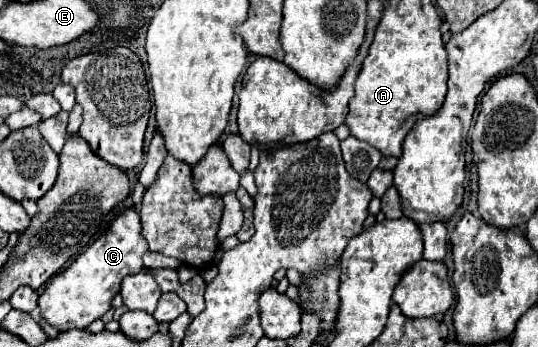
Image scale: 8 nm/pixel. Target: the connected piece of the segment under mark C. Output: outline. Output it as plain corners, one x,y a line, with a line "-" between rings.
135,207
119,213
109,229
85,251
71,267
55,275
45,291
39,295
39,309
43,319
47,319
59,331
87,329
91,321
99,319
111,309
111,299
119,291
119,283
125,275
143,271
143,253
147,253
147,239
141,233
141,221

